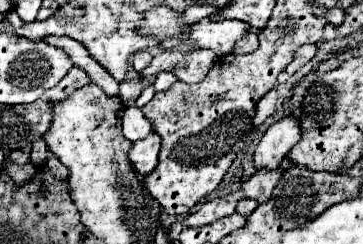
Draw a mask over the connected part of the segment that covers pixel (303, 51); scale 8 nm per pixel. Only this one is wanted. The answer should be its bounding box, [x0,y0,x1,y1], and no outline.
[288,44,316,74]

